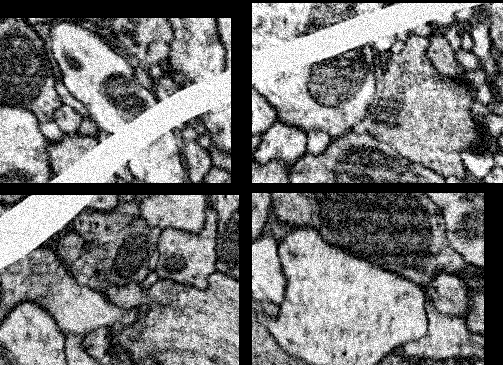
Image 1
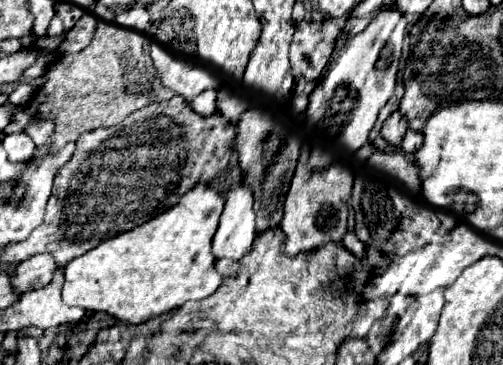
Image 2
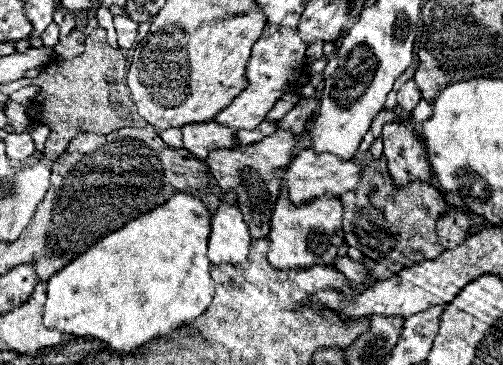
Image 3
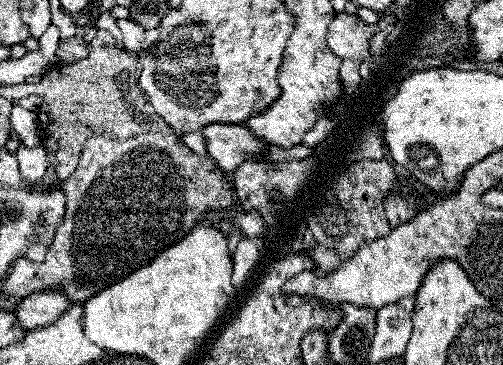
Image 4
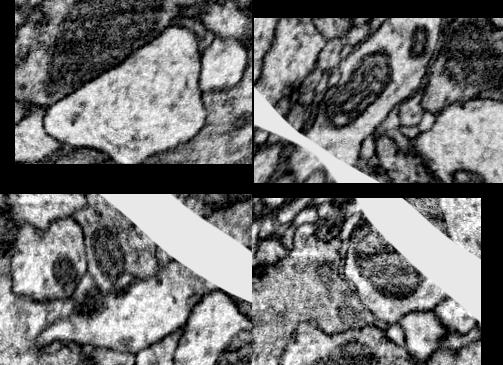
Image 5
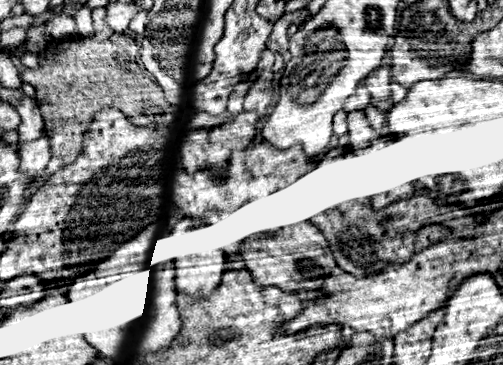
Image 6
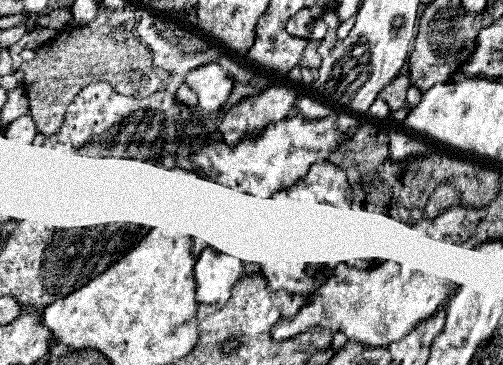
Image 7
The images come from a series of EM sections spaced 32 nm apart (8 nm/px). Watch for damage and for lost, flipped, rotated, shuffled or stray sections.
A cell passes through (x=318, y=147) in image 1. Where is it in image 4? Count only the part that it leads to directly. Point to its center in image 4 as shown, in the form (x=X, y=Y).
(x=196, y=142)

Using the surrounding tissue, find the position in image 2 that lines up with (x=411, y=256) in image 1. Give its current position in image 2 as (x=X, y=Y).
(x=83, y=230)

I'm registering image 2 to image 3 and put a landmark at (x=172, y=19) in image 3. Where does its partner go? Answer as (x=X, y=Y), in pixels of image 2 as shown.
(x=182, y=0)

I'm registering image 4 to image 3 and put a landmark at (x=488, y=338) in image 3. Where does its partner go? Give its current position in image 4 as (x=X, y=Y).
(x=460, y=339)

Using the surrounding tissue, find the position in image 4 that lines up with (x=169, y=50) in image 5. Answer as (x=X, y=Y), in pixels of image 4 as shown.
(x=199, y=250)

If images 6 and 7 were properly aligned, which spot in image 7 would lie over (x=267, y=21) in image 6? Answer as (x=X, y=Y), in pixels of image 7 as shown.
(x=298, y=42)

